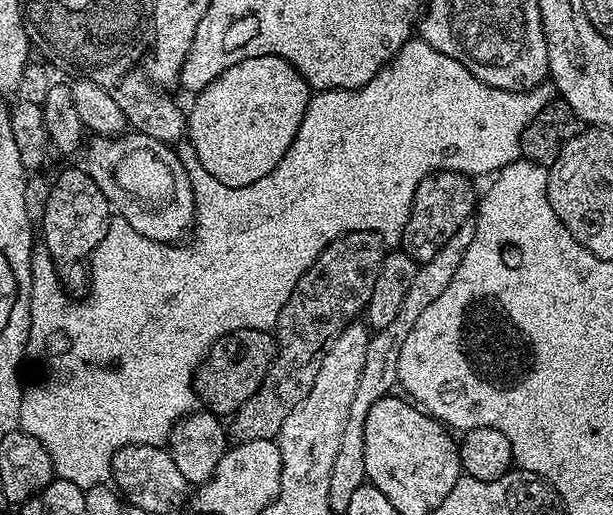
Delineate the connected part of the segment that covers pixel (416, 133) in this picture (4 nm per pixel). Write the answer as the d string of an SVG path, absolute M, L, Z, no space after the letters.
M411 37L406 41L396 55L381 68L379 74L371 77L367 85L357 88L356 91L318 91L310 98L307 109L303 113L303 121L293 138L293 144L283 153L283 161L267 173L267 177L259 177L251 185L242 187L224 187L197 158L188 160L189 180L193 190L193 226L191 238L184 245L160 243L143 237L143 233L135 233L131 225L120 217L109 220L109 228L94 249L89 267L89 296L82 303L72 303L65 296L57 275L53 272L54 260L50 259L48 251L44 249L34 250L33 264L31 265L31 289L29 290L29 345L28 358L33 358L37 366L37 380L26 386L21 393L21 417L20 430L26 431L31 437L38 439L47 449L47 453L53 462L56 478L66 479L75 485L88 489L104 484L110 478L113 470L113 454L120 448L134 443L135 445L151 445L160 447L168 440L173 432L173 424L184 419L190 414L191 406L185 400L185 395L192 396L193 374L197 366L205 359L205 355L211 349L211 345L219 337L223 337L232 331L239 329L259 329L269 331L276 328L277 318L287 305L299 277L314 263L327 249L332 239L340 235L346 235L352 231L373 231L386 245L397 245L401 242L401 232L404 231L411 205L415 197L415 189L419 181L438 171L458 171L466 177L473 175L489 175L502 171L509 163L515 163L522 158L521 134L527 129L529 122L535 118L543 108L554 98L555 91L552 86L542 85L527 91L500 91L494 87L488 87L483 81L479 81L459 61L431 49L425 40L420 37Z

